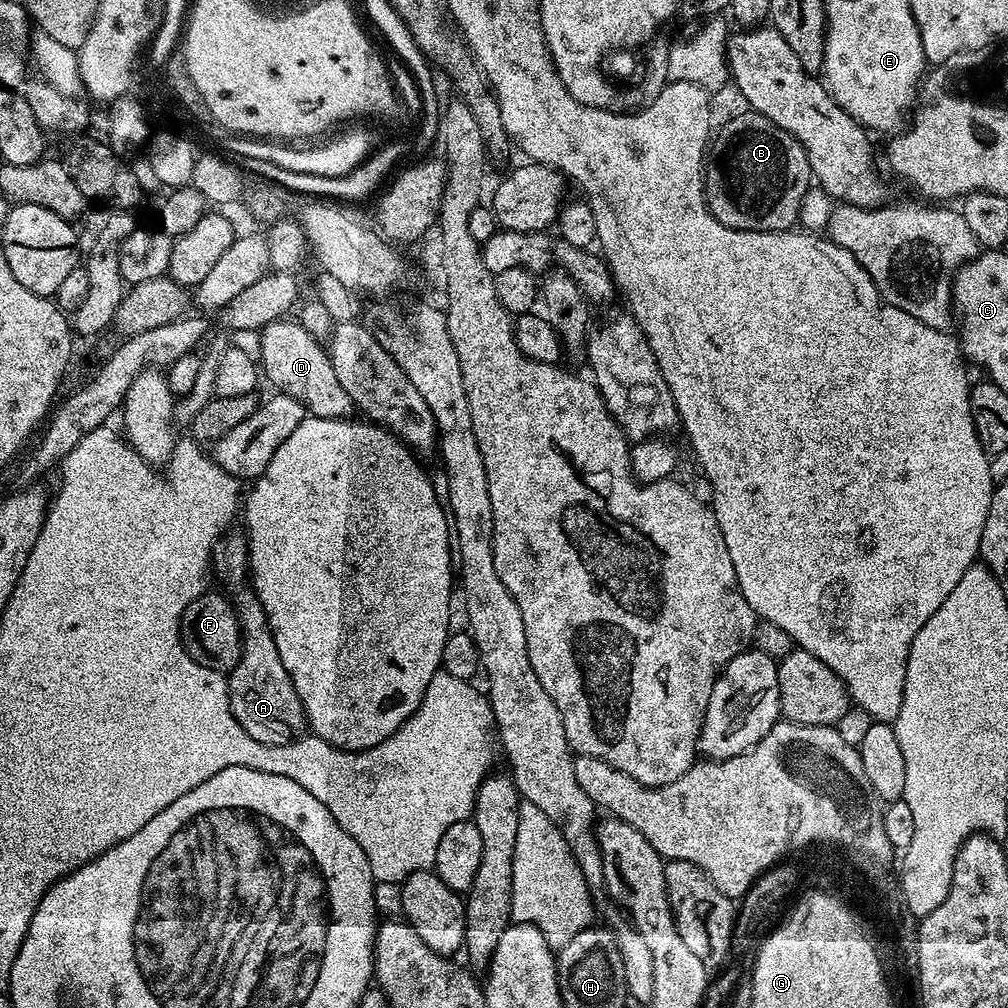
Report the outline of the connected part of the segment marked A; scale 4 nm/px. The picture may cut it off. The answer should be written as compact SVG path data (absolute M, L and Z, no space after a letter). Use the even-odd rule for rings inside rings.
M245 590L234 596L234 600L238 605L242 647L240 660L227 673L230 710L250 738L267 744L289 744L305 735L304 704L298 698L298 690L294 690L294 682L290 682L290 674L286 674L286 666L282 666L282 658L278 658L278 646L274 646L260 599L255 592Z

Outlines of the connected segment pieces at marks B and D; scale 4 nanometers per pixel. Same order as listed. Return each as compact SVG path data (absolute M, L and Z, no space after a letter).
M743 111L738 113L733 120L726 121L721 128L719 125L718 131L711 141L710 155L707 157L706 171L704 173L704 197L708 200L708 208L712 212L712 217L718 222L722 222L722 226L730 226L734 230L742 230L743 232L787 232L795 229L797 227L796 219L799 218L800 211L804 208L804 199L808 196L808 187L813 187L814 184L810 158L806 154L802 142L798 142L798 138L786 134L786 130L782 130L782 126L774 126L774 122L770 122L770 118L766 118L757 112Z
M281 318L271 321L265 325L258 337L258 364L262 369L263 379L265 376L276 392L298 398L305 413L310 416L342 420L353 415L352 399L350 394L346 394L342 382L338 382L338 377L334 375L334 366L328 357L327 347L307 333L295 319Z

